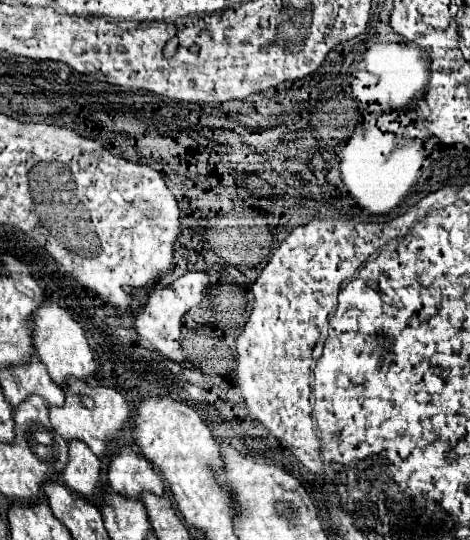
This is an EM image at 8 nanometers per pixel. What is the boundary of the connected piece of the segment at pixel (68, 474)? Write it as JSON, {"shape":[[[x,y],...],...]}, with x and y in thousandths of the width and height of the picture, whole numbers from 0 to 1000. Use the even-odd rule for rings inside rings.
{"shape":[[[149,817],[145,831],[149,854],[132,872],[132,887],[145,906],[187,924],[213,906],[213,850],[174,817]]]}

